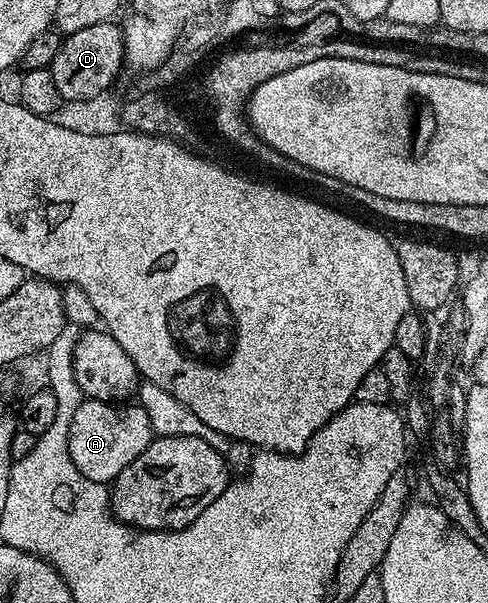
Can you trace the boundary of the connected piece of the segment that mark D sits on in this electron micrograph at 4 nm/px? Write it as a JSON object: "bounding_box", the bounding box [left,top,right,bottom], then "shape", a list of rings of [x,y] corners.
{"bounding_box":[51,20,125,101],"shape":[[[109,20],[90,24],[78,32],[67,35],[61,41],[57,55],[51,64],[54,84],[58,87],[63,101],[90,100],[113,89],[120,69],[125,69],[124,31],[115,21]]]}

